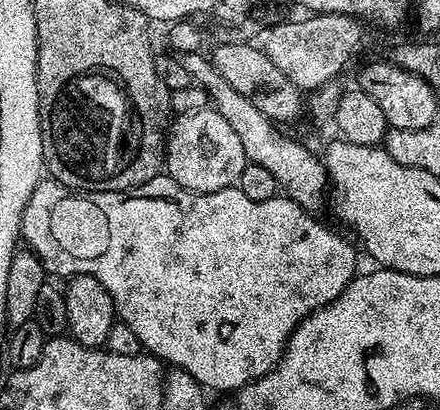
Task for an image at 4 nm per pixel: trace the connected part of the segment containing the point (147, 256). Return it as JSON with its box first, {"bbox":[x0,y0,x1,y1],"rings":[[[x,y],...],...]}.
{"bbox":[20,175,359,391],"rings":[[[159,175],[148,179],[148,183],[138,185],[135,189],[126,189],[122,193],[116,191],[104,191],[103,193],[83,193],[81,191],[71,191],[64,185],[59,185],[53,179],[43,180],[36,187],[36,191],[32,195],[32,199],[28,199],[26,210],[22,216],[22,231],[20,234],[21,240],[26,241],[28,244],[29,252],[33,253],[42,263],[42,268],[46,270],[47,274],[53,275],[54,273],[61,279],[69,279],[79,275],[87,277],[95,277],[100,283],[104,283],[104,287],[108,291],[108,295],[112,295],[112,303],[114,304],[114,312],[124,323],[128,323],[128,327],[132,327],[132,331],[136,331],[136,336],[140,338],[143,350],[149,356],[161,359],[167,366],[175,369],[182,369],[188,375],[192,375],[192,379],[196,379],[203,390],[211,391],[210,389],[230,389],[226,391],[237,391],[242,389],[250,381],[260,379],[264,374],[270,373],[278,366],[278,361],[282,357],[282,352],[286,349],[288,339],[292,335],[294,328],[305,319],[309,313],[313,313],[315,309],[324,307],[328,303],[332,303],[338,298],[341,293],[348,287],[348,283],[353,277],[356,276],[356,270],[359,268],[358,261],[354,258],[354,249],[341,237],[338,233],[333,233],[328,226],[322,221],[317,221],[315,214],[308,209],[302,209],[294,201],[285,195],[279,195],[272,199],[264,199],[264,203],[256,203],[256,199],[248,199],[248,195],[244,195],[244,191],[240,191],[237,187],[229,189],[221,189],[220,191],[212,191],[211,193],[194,193],[190,189],[180,187],[180,183],[173,181],[169,175]]]}

